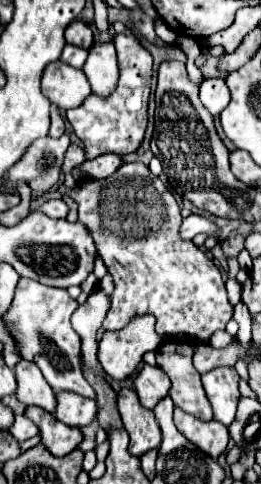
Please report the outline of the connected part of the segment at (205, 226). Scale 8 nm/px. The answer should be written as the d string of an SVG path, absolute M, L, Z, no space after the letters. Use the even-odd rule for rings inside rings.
M191 214L189 218L185 218L185 220L181 222L181 228L179 228L179 236L181 236L181 238L193 240L193 236L197 236L197 234L201 234L201 232L205 232L207 236L215 236L215 238L221 242L221 238L219 238L219 234L217 234L217 228L215 228L215 224L213 224L211 220L203 218L203 216L197 216L197 214Z

